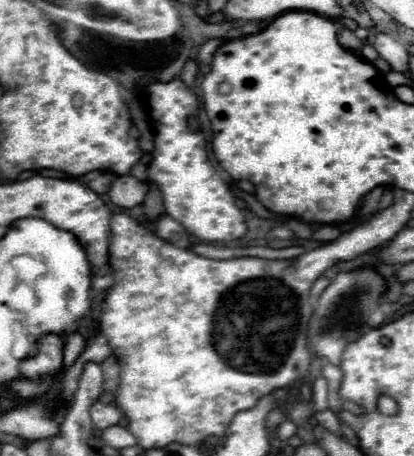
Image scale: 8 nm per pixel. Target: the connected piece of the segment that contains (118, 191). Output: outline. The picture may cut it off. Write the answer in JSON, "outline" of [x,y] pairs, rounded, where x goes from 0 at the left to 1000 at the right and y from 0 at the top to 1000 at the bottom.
{"outline":[[[304,382],[304,386],[285,386],[275,395],[261,430],[290,456],[324,456],[324,452],[343,447],[357,412],[362,412],[362,399],[343,399],[324,386]]]}

